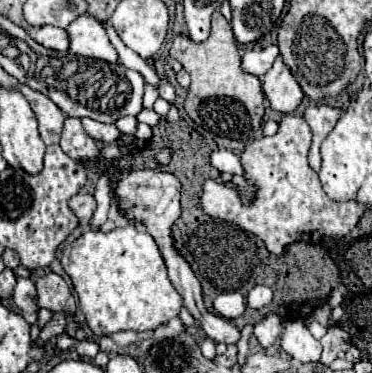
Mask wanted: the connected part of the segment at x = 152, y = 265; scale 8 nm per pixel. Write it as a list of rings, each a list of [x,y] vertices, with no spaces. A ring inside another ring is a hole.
[[[133,224],[111,232],[83,232],[71,244],[63,246],[61,266],[73,282],[87,326],[97,336],[109,336],[119,330],[155,330],[179,316],[183,306],[179,292],[167,276],[163,256],[153,236]]]

